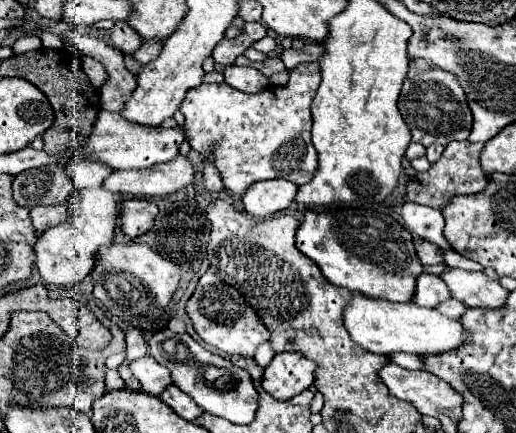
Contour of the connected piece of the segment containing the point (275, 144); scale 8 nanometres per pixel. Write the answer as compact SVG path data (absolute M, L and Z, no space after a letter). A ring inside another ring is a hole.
M308 62L290 70L290 80L284 88L270 86L266 88L266 92L260 94L244 94L228 86L226 82L202 84L198 88L190 88L180 104L180 112L186 116L184 128L188 142L192 144L194 150L214 150L214 162L218 164L224 186L236 196L242 196L250 184L270 178L284 178L294 182L296 186L302 186L312 180L318 168L316 148L312 146L310 140L310 128L312 128L310 104L316 96L318 86L320 86L320 66L316 62Z

